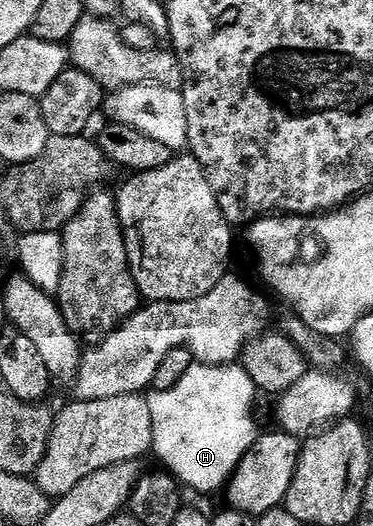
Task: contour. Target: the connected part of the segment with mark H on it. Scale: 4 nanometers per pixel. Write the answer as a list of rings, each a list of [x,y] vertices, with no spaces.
[[[197,361],[189,369],[189,373],[185,373],[185,377],[181,377],[181,381],[173,385],[173,389],[152,390],[146,396],[149,414],[153,416],[153,455],[163,462],[160,464],[170,471],[184,488],[222,492],[231,482],[231,476],[235,474],[257,438],[255,396],[255,385],[243,366],[211,367]]]

